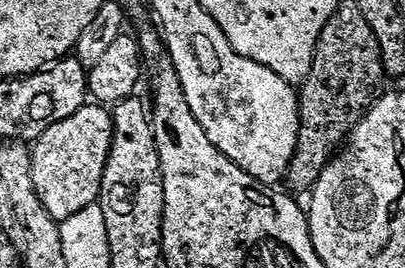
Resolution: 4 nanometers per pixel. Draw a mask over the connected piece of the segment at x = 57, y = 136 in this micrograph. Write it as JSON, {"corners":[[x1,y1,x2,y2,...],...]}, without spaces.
{"corners":[[96,103,80,105,67,119,59,119,59,123,51,123,47,131,38,135,32,142,29,158,31,159,31,183,35,187,35,195,39,195,39,203,60,223,67,215,75,215,75,211,83,211,83,207,94,204,98,200,103,179,103,167,107,163,107,151,111,147,111,131,113,115,106,106]]}

